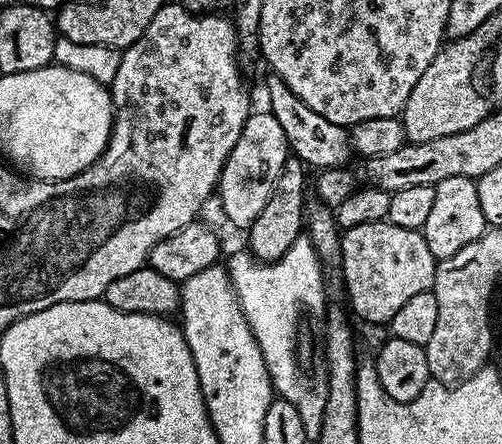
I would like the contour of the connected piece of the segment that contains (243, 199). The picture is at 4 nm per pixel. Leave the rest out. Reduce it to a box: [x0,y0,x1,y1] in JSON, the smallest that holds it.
[216,111,288,231]

